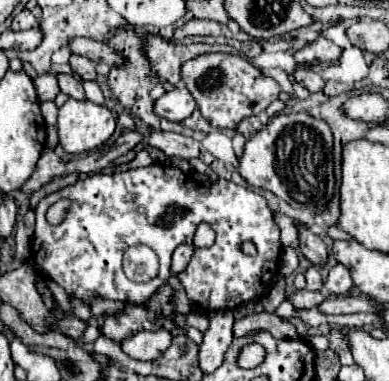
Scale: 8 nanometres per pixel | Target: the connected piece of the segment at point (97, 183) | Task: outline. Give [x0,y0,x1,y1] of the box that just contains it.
[32,164,280,312]

